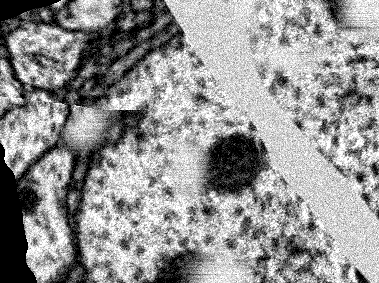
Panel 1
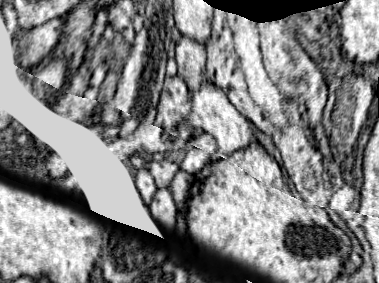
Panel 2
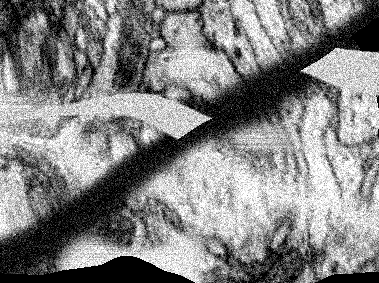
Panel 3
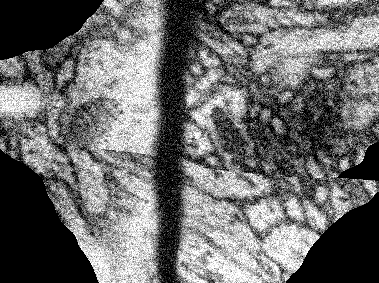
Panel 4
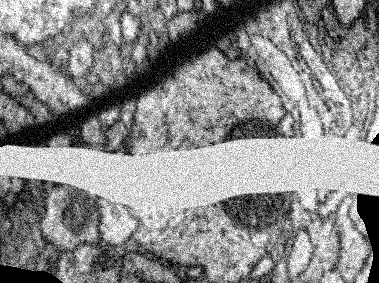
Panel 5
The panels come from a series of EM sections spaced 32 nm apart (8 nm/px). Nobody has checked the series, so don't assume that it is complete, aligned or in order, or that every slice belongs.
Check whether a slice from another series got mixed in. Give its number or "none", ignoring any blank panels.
1

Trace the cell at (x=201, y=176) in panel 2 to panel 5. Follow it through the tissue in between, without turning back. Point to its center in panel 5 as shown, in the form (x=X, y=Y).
(x=209, y=135)

